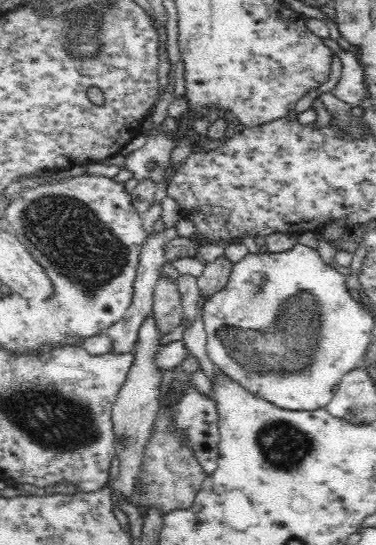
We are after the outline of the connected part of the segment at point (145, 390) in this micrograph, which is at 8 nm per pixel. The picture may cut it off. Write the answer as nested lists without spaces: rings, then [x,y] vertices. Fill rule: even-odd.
[[[145,319],[141,331],[139,331],[139,345],[135,355],[135,365],[129,375],[129,381],[121,387],[119,399],[113,405],[113,421],[115,421],[115,435],[117,439],[149,439],[153,431],[153,423],[159,417],[159,411],[163,407],[163,393],[161,387],[167,385],[163,373],[165,370],[158,365],[158,355],[169,342],[164,331],[157,331],[158,323],[155,319]],[[157,361],[157,363],[155,363]]]

